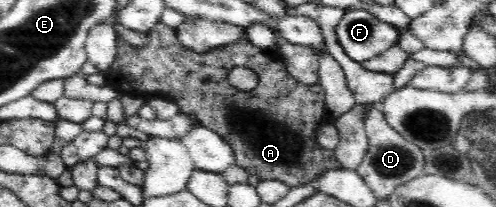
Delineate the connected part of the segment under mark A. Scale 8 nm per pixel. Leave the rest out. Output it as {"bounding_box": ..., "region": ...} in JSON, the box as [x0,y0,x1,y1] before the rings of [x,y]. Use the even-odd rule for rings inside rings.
{"bounding_box":[106,22,340,189],"region":[[[162,22],[156,23],[152,29],[145,32],[147,46],[135,47],[123,38],[118,38],[116,59],[106,74],[106,84],[114,87],[122,96],[128,96],[128,89],[132,93],[146,91],[146,93],[160,93],[174,95],[170,100],[179,106],[179,111],[194,115],[199,124],[218,133],[222,139],[234,149],[235,164],[244,167],[246,172],[260,177],[260,181],[280,181],[291,189],[302,187],[308,181],[320,177],[330,169],[340,169],[340,163],[330,149],[318,146],[318,129],[324,122],[332,121],[332,115],[326,108],[326,94],[319,83],[306,85],[289,75],[283,58],[274,56],[246,37],[228,43],[228,45],[214,47],[205,52],[196,52],[184,47],[177,38],[176,29]],[[235,67],[252,69],[258,76],[258,83],[250,91],[240,91],[228,83],[228,73]],[[266,113],[272,117],[238,117],[238,115],[254,115]]]}

